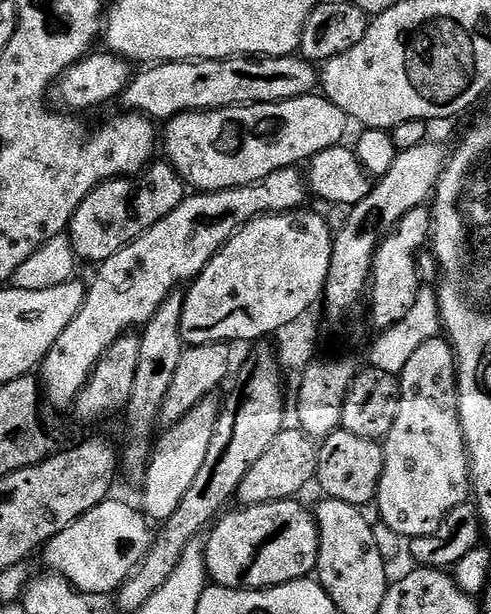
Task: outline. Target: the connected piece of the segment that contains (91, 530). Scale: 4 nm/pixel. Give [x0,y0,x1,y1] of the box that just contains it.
[42,496,153,596]

